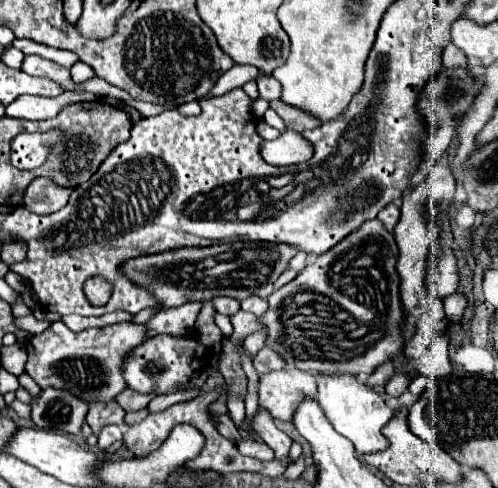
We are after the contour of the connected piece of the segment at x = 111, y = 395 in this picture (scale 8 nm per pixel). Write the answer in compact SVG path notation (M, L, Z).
M58 320L40 336L32 336L26 342L26 372L36 380L40 388L54 386L60 390L68 390L88 402L110 402L116 400L116 396L126 388L126 382L122 378L122 362L126 354L144 340L146 328L132 322L90 328L74 334Z

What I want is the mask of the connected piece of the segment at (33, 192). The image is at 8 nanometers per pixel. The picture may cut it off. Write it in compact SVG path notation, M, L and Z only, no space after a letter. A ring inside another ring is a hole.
M36 178L26 190L22 206L34 214L52 214L68 204L70 194L72 188L60 188L48 178Z

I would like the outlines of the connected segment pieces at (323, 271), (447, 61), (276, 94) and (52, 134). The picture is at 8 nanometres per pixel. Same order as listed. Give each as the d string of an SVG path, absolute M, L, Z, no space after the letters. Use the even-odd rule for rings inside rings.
M370 220L364 222L364 226L356 232L350 234L350 238L344 238L338 246L330 248L328 252L324 252L322 256L316 258L316 262L312 262L308 268L304 268L290 284L282 286L280 290L274 290L268 298L268 312L262 316L264 326L268 328L268 340L266 344L270 348L274 348L288 366L294 366L302 372L310 372L312 376L320 376L320 374L354 374L358 376L360 372L374 372L380 364L384 364L388 358L392 358L394 354L398 354L398 350L402 350L402 330L400 324L404 320L404 312L402 312L402 304L400 304L400 296L398 296L398 286L400 286L400 278L396 272L396 260L398 260L398 246L394 242L394 234L388 232L380 220Z
M448 42L442 50L442 60L444 60L444 66L466 66L468 68L468 62L466 62L466 56L462 54L462 50L458 46L454 46L452 42Z
M258 76L258 92L260 92L260 98L264 100L276 100L280 98L280 84L276 78L272 76Z
M51 130L45 133L22 133L11 144L11 163L20 170L38 168L44 164L46 156L50 154L50 144L64 139L60 130Z

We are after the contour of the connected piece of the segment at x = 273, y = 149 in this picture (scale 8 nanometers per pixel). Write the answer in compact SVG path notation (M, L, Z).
M282 132L276 140L262 142L260 146L262 158L272 166L290 166L302 164L312 158L312 146L302 134L296 132Z

